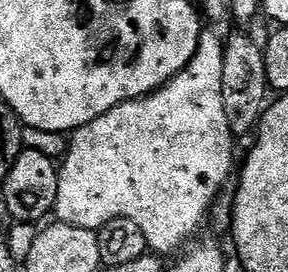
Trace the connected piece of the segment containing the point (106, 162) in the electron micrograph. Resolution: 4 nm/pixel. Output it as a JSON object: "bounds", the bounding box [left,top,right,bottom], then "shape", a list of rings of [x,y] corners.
{"bounds":[54,32,234,255],"shape":[[[201,32],[198,51],[194,51],[194,59],[190,59],[190,63],[186,63],[186,67],[182,71],[178,71],[178,75],[171,77],[162,88],[133,101],[122,102],[118,107],[106,111],[106,115],[86,123],[81,129],[75,130],[71,134],[70,140],[72,142],[68,145],[68,154],[65,155],[64,162],[61,160],[58,165],[60,174],[58,175],[58,199],[56,200],[54,217],[59,224],[98,231],[103,225],[119,217],[134,219],[134,223],[138,223],[138,227],[142,227],[142,235],[146,235],[149,250],[156,255],[178,252],[203,225],[206,225],[212,204],[216,202],[220,190],[229,184],[228,176],[231,173],[233,176],[234,173],[234,165],[232,169],[234,138],[230,131],[230,123],[226,123],[226,110],[222,107],[222,67],[224,66],[225,44],[223,36],[220,38],[216,33]]]}

